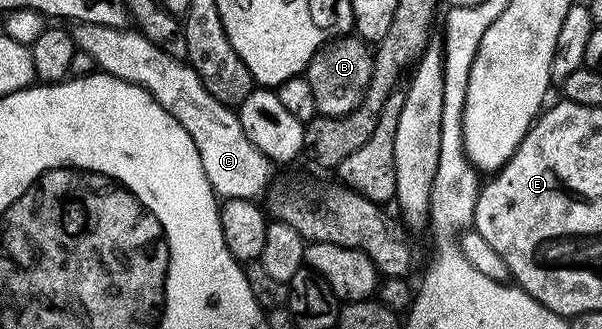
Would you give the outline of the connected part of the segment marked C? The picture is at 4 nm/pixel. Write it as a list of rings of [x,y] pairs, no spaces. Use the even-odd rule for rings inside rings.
[[[78,22],[70,33],[75,49],[94,56],[97,67],[105,74],[141,86],[154,96],[182,128],[194,140],[206,180],[210,180],[213,190],[221,199],[251,198],[259,199],[259,194],[268,186],[272,178],[273,163],[246,136],[240,123],[239,113],[233,107],[223,106],[202,84],[202,80],[192,71],[187,61],[162,52],[150,40],[146,40],[132,28],[110,28],[102,24]]]

